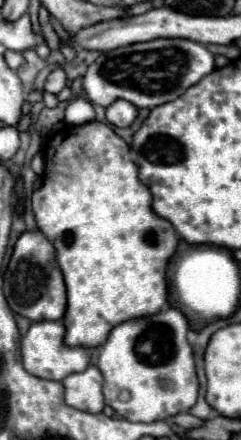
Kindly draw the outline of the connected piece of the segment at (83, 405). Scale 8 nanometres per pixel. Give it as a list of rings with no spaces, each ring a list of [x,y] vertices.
[[[88,366],[84,372],[66,376],[64,384],[64,400],[68,406],[84,412],[102,412],[104,394],[102,394],[102,372],[96,366]]]

